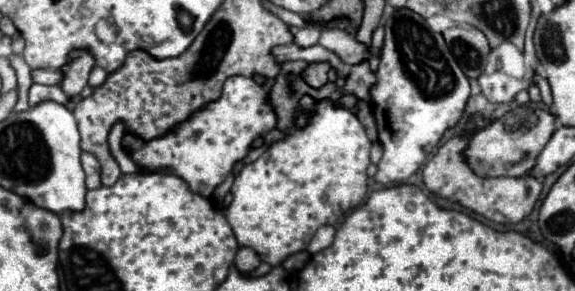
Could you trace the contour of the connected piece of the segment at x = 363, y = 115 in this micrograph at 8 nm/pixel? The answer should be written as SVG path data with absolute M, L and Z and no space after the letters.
M367 101L357 103L357 119L365 125L371 141L377 141L377 127L375 127L375 119L373 119L373 113L371 113L371 105Z

